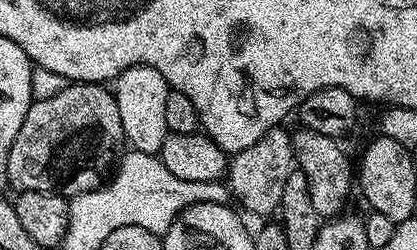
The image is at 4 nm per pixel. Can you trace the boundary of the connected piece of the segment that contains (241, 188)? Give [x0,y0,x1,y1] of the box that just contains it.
[228,129,296,217]

